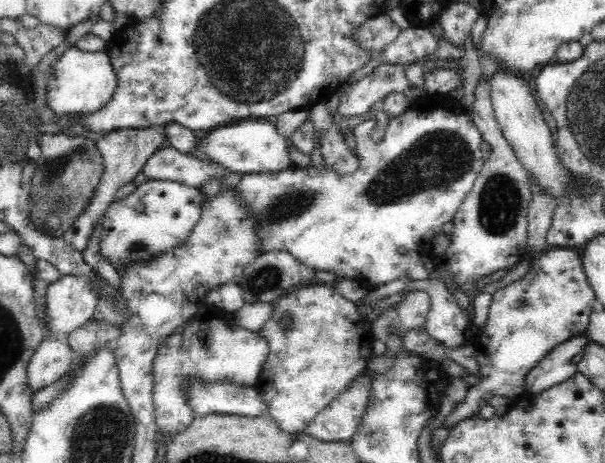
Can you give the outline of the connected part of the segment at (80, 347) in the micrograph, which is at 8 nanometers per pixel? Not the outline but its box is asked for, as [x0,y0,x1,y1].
[64,320,120,368]

